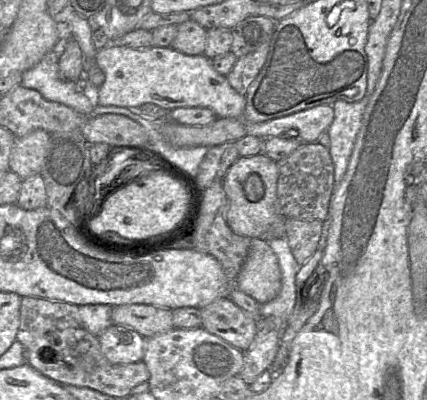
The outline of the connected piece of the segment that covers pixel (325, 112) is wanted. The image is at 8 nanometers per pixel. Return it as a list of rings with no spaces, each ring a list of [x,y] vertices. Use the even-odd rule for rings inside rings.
[[[318,105],[306,110],[301,110],[287,116],[271,119],[259,123],[246,123],[246,134],[257,136],[261,139],[269,137],[297,137],[303,143],[317,142],[319,135],[327,131],[334,119],[334,111],[330,105]]]

